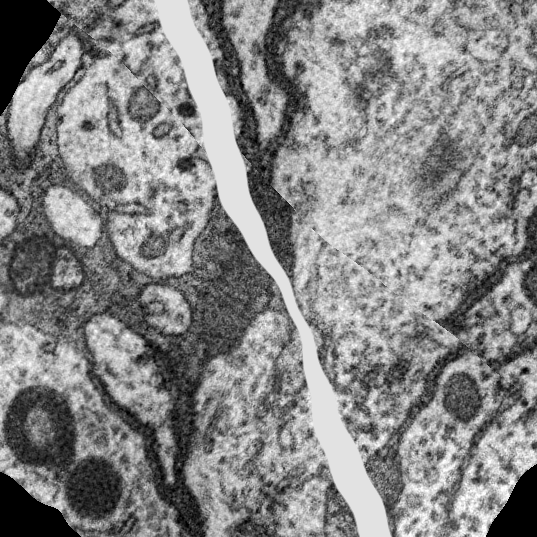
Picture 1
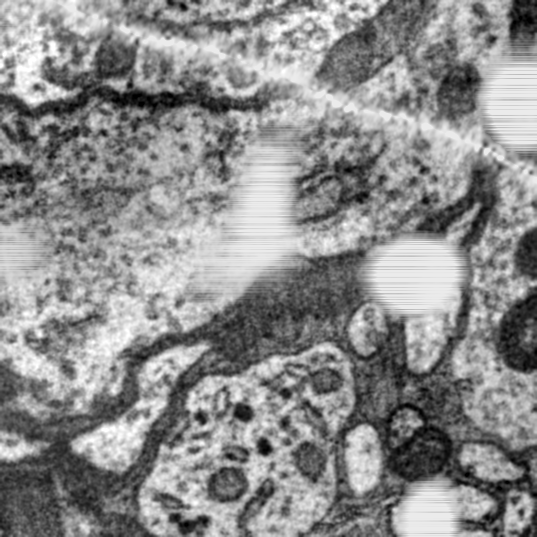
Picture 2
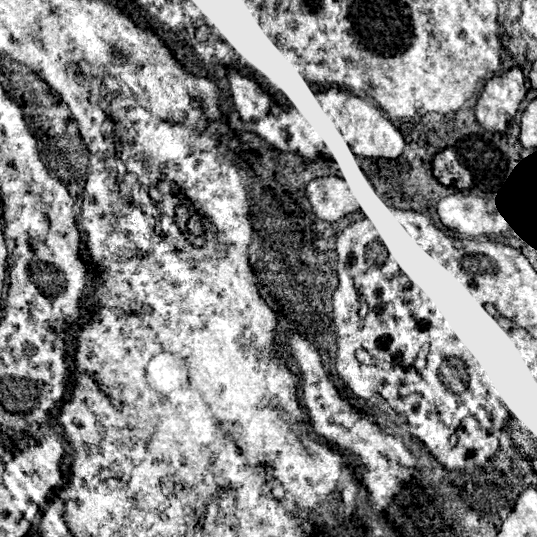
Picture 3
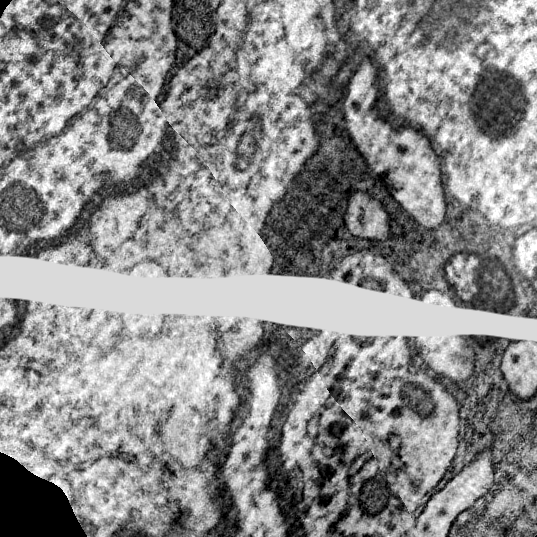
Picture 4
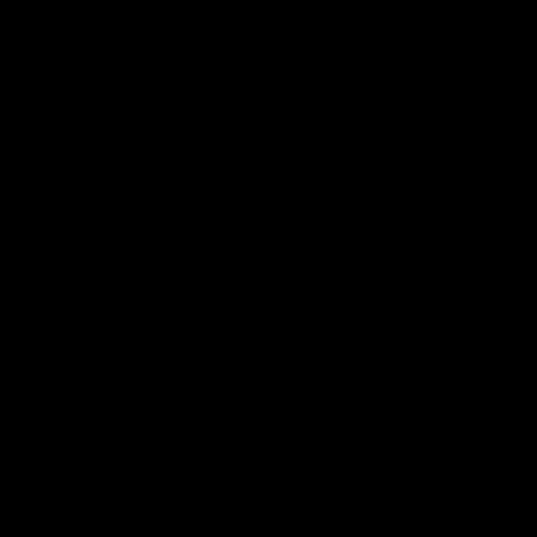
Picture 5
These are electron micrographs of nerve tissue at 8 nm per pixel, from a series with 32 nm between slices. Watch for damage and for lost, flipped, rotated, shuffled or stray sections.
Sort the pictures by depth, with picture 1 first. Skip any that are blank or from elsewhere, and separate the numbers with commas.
1, 2, 3, 4

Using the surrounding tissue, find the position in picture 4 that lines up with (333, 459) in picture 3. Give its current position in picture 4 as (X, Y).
(222, 508)

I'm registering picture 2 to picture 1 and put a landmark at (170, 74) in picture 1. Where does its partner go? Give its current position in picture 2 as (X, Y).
(188, 454)

